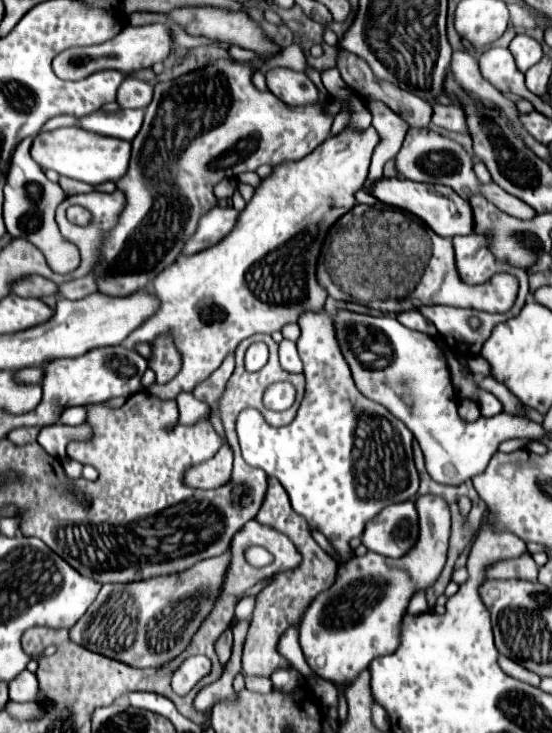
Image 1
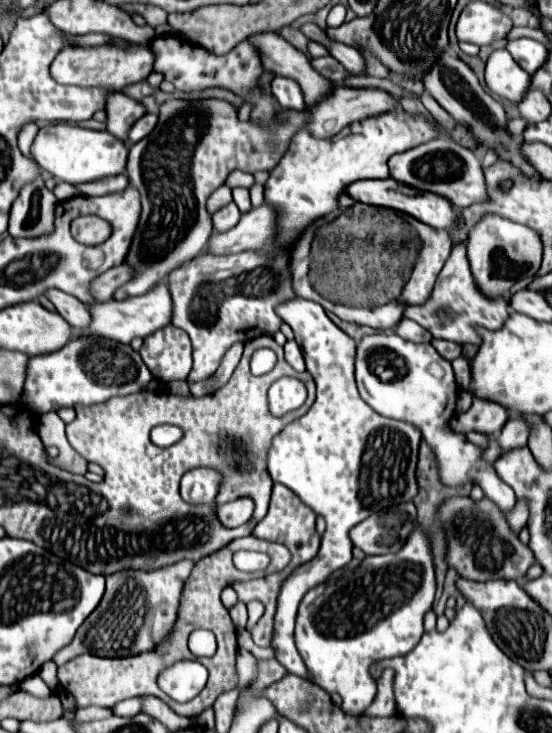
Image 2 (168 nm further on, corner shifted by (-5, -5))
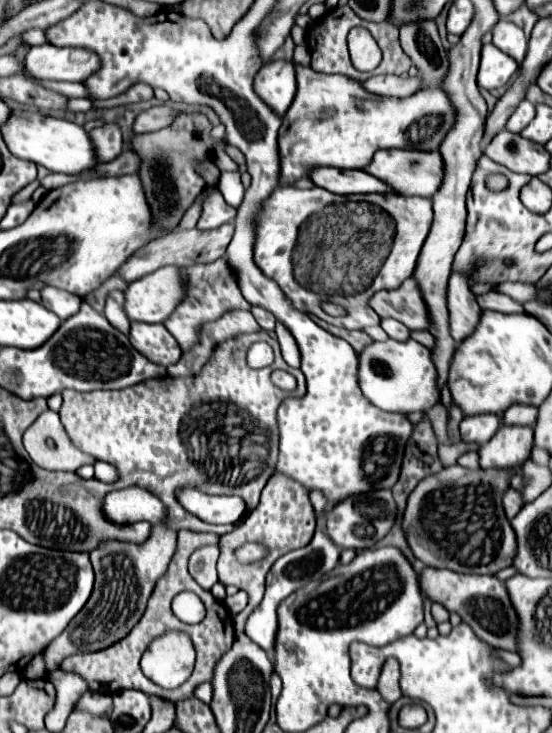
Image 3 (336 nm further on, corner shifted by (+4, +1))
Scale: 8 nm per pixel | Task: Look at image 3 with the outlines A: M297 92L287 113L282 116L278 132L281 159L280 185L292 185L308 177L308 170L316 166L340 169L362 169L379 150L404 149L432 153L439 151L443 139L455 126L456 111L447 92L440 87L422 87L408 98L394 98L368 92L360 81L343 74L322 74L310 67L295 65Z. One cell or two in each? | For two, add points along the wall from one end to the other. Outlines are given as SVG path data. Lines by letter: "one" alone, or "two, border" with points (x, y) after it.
A: one

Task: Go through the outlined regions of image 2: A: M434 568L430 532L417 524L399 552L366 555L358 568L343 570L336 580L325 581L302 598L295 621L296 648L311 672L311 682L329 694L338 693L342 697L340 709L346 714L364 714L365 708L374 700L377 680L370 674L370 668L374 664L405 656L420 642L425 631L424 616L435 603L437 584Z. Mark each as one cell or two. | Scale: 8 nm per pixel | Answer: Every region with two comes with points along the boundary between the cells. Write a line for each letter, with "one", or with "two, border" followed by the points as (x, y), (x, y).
A: one

